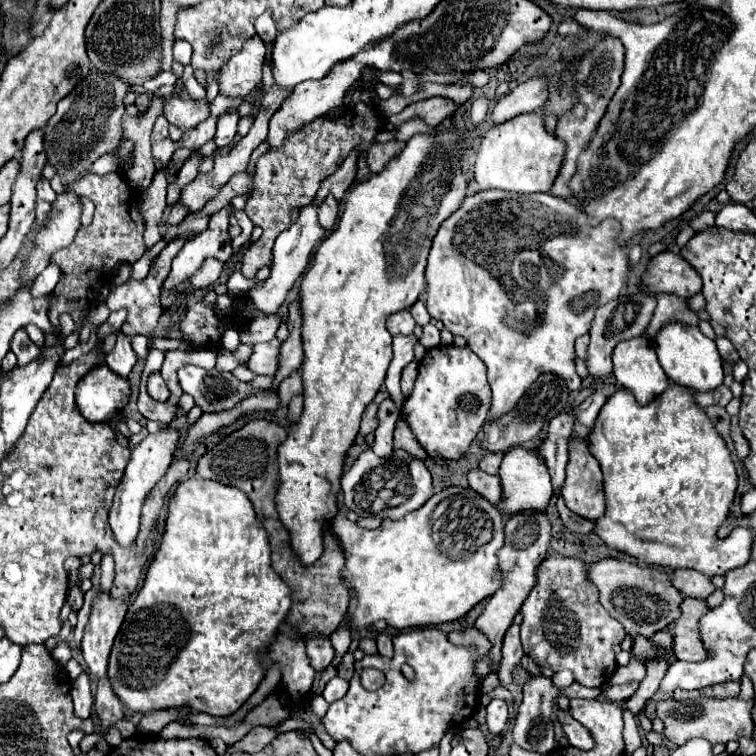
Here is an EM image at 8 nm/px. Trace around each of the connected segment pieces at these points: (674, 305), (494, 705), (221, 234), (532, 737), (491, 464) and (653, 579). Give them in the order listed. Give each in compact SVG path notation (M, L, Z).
M657 296L657 308L651 318L649 328L645 330L645 338L653 340L657 336L657 332L671 322L699 324L699 318L695 312L691 312L687 308L687 300L683 300L679 296Z
M493 700L487 706L487 716L485 716L487 730L491 734L501 734L501 730L505 728L505 722L507 722L507 704L503 700Z
M233 206L223 208L209 220L209 228L197 234L193 240L185 242L181 252L175 256L171 272L165 280L165 290L171 290L183 284L191 274L195 274L207 256L227 262L231 258L231 238L227 234L229 218L233 214Z
M533 676L525 688L523 688L523 704L519 706L519 714L515 720L515 728L513 728L513 740L515 744L519 744L523 750L529 752L539 752L539 754L549 754L551 750L555 750L559 744L553 736L553 724L551 724L551 716L553 716L553 708L555 708L555 698L559 694L565 694L567 698L599 698L601 696L601 688L585 688L579 686L579 690L561 690L557 686L553 686L553 682L545 676Z
M485 454L483 460L479 462L479 470L487 472L487 474L497 474L501 458L503 458L503 454Z
M605 558L587 568L587 580L595 584L601 606L623 624L627 636L651 636L679 618L683 596L673 588L669 576L657 568L639 566L631 560Z

